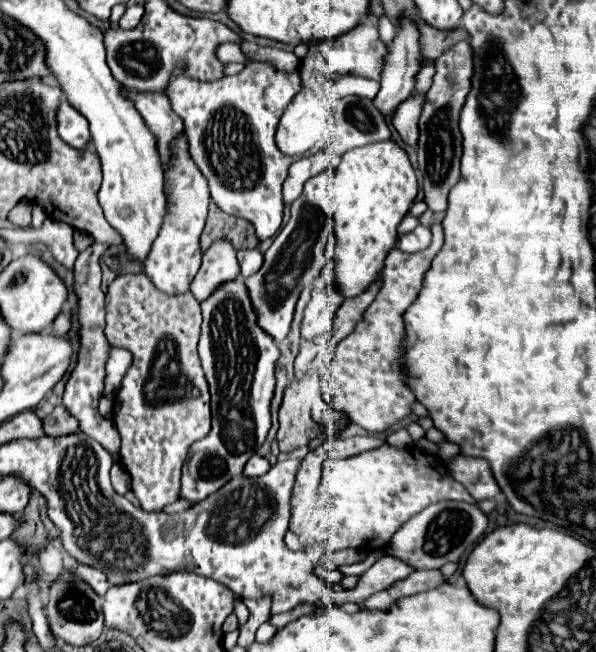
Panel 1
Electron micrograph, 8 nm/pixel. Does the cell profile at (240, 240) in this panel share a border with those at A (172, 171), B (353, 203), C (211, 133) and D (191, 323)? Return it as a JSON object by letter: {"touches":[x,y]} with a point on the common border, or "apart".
{"A":{"touches":[203,228]},"B":"apart","C":{"touches":[238,216]},"D":"apart"}

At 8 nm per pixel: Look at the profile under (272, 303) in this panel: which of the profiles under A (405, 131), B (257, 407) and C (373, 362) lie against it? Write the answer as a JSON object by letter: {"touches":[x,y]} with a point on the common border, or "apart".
{"A":"apart","B":{"touches":[255,313]},"C":"apart"}

